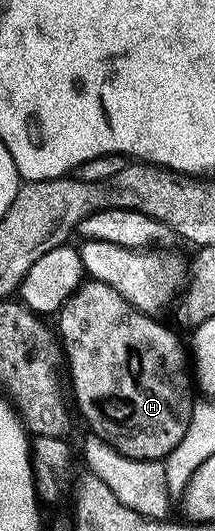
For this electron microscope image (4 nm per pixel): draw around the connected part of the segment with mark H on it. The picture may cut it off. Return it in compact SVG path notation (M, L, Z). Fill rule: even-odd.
M84 280L74 294L60 307L57 312L57 333L65 348L65 361L71 364L71 381L75 387L75 399L79 403L79 413L87 420L87 425L92 434L100 436L105 443L109 443L120 452L121 455L131 457L134 460L163 461L185 439L185 431L189 427L189 419L197 402L197 389L193 384L193 369L189 364L189 349L183 341L167 325L162 325L159 319L146 313L141 313L124 299L113 287L109 287L100 281Z

